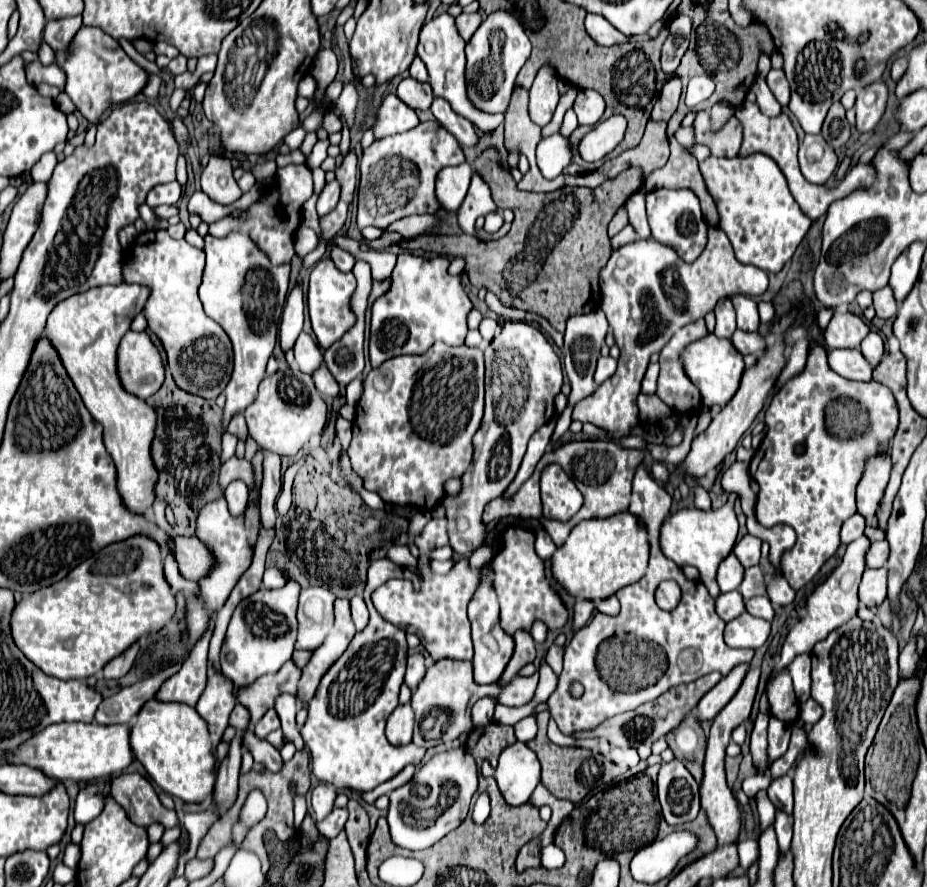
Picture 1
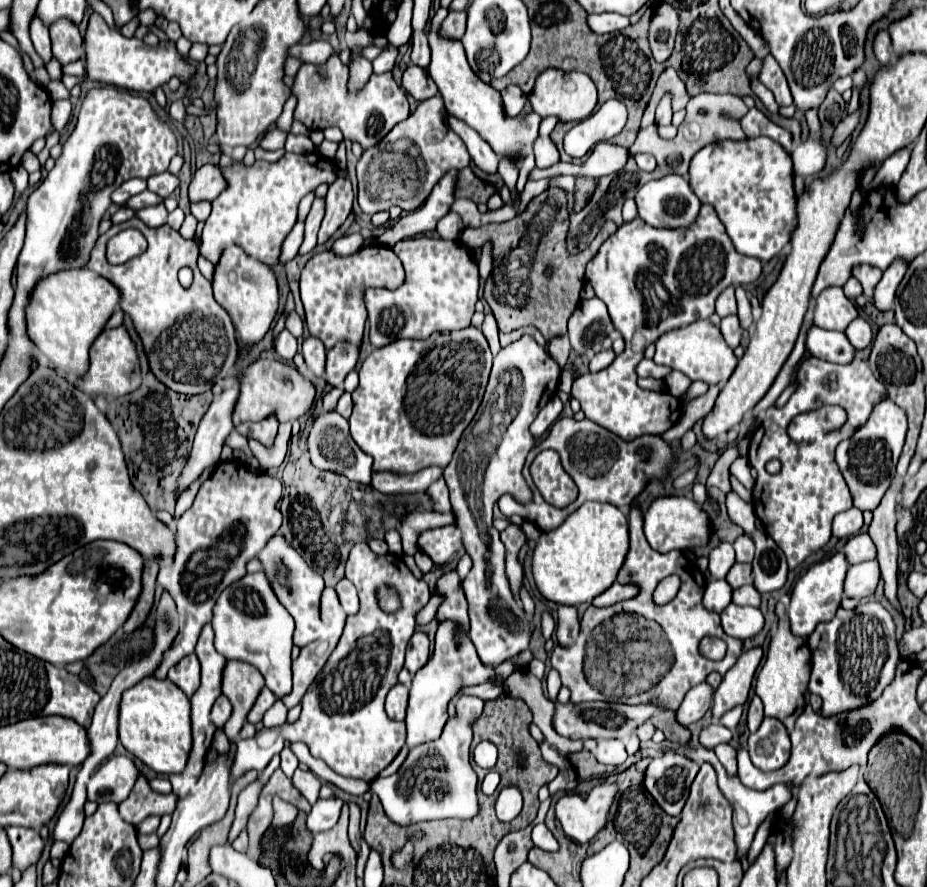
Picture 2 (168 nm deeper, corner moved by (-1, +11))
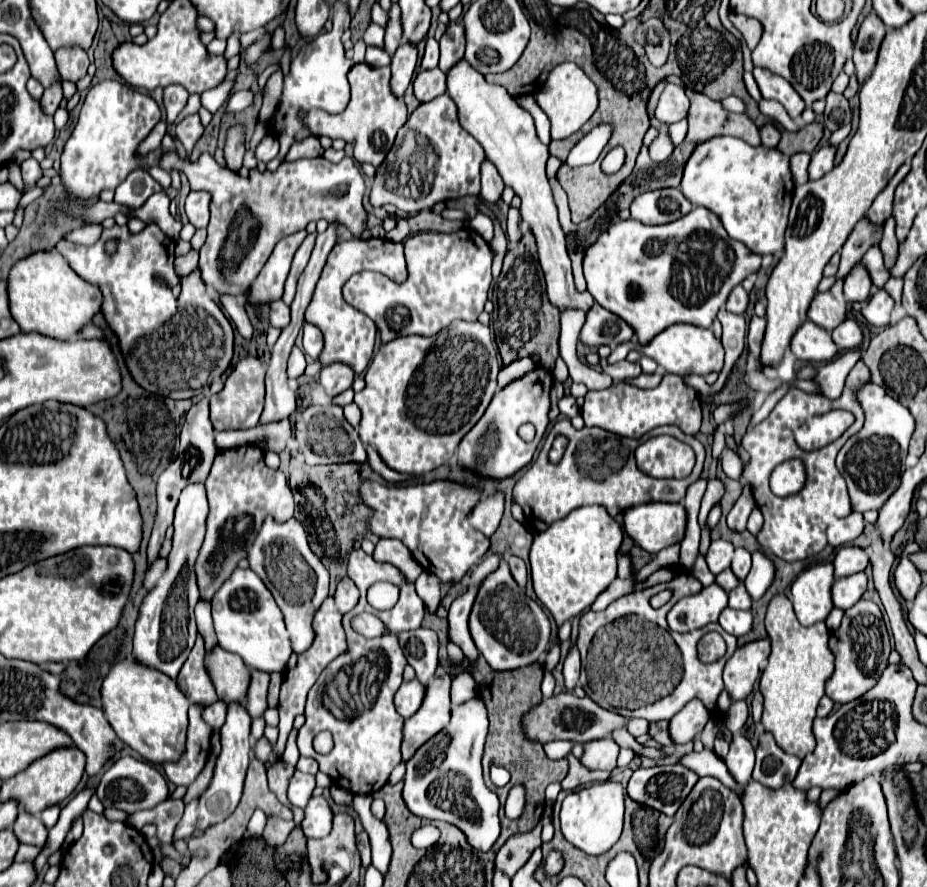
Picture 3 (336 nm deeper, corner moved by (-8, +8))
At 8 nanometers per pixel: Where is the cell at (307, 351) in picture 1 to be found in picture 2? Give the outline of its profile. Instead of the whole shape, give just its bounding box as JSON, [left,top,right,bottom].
[285,312,303,338]

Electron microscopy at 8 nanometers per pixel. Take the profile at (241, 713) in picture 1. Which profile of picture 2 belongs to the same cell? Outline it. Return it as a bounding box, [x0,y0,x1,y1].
[211,696,231,728]

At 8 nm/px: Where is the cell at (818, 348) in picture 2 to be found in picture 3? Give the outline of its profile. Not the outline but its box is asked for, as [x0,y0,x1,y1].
[790,321,840,363]

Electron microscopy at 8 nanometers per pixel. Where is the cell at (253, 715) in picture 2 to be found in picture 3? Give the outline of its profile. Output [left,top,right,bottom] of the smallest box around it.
[246,671,270,719]

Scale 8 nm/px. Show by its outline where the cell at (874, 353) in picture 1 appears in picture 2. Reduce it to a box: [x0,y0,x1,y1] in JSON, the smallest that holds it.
[845,318,873,350]

